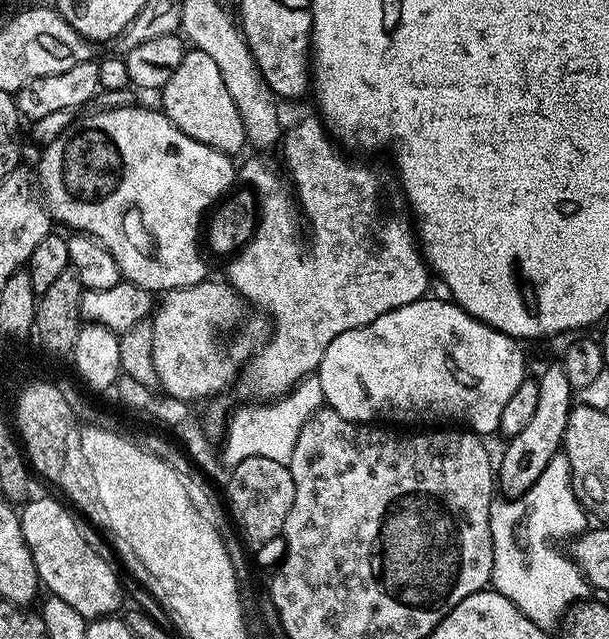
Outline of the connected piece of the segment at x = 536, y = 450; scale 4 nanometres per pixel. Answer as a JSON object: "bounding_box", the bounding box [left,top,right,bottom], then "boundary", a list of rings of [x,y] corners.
{"bounding_box":[495,361,575,497],"boundary":[[[553,361],[542,375],[536,376],[536,381],[539,385],[539,401],[535,414],[520,433],[515,433],[506,442],[509,444],[501,455],[501,463],[499,459],[495,467],[495,483],[505,497],[516,497],[529,489],[553,456],[562,450],[569,414],[575,406],[575,389],[567,381],[567,373],[563,373],[560,362]]]}

